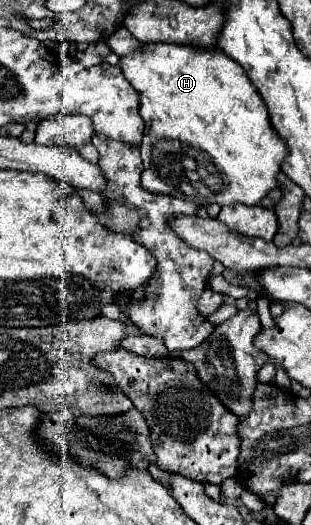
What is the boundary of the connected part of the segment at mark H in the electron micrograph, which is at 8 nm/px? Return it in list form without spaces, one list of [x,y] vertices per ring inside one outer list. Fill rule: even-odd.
[[[162,42],[162,44],[148,44],[142,54],[122,56],[120,66],[122,66],[126,80],[140,92],[140,116],[146,122],[144,138],[142,138],[142,146],[140,146],[142,160],[144,160],[142,188],[146,188],[148,192],[178,196],[178,198],[190,200],[198,206],[208,206],[208,204],[258,206],[260,200],[264,200],[270,190],[278,188],[278,176],[282,174],[282,160],[286,158],[286,142],[276,136],[274,126],[270,124],[270,112],[266,112],[266,102],[262,100],[262,96],[258,96],[258,90],[254,90],[254,84],[250,84],[250,78],[246,76],[244,68],[238,62],[228,58],[222,50],[196,50],[196,48]]]

